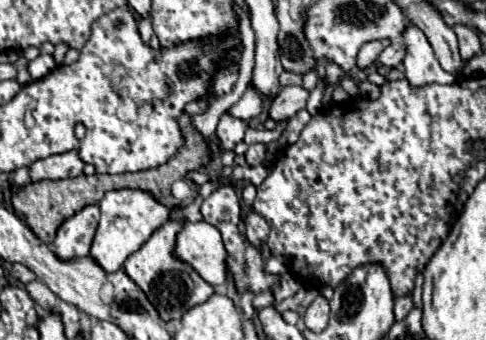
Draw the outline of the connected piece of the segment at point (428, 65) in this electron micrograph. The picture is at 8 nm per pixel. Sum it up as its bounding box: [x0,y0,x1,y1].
[401,24,457,86]

